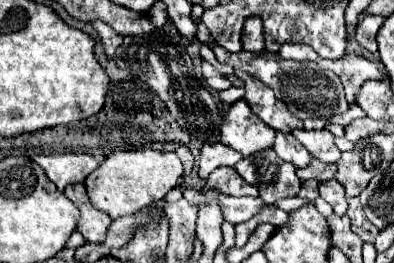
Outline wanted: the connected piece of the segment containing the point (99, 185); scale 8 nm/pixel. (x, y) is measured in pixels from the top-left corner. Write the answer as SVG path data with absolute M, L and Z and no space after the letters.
M136 149L136 151L116 151L106 157L106 161L88 175L84 181L90 201L96 209L106 211L112 219L136 213L138 209L158 203L166 197L170 189L176 187L182 177L182 163L176 153Z

